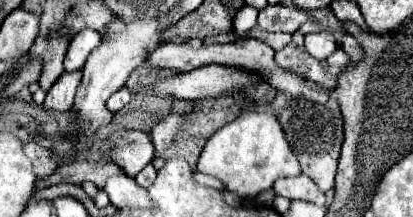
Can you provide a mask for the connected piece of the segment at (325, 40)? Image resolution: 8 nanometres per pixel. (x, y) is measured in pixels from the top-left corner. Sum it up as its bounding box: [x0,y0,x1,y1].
[305,32,337,60]

